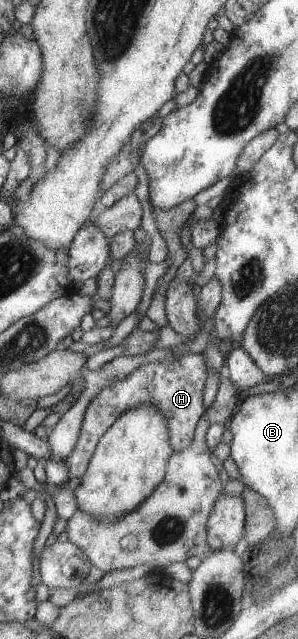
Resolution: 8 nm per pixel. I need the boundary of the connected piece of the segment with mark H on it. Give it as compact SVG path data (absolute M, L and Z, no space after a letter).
M190 354L176 361L152 362L144 364L133 371L123 382L116 382L104 388L90 402L85 411L81 434L74 451L65 459L69 468L70 481L74 477L84 475L93 451L106 430L130 408L137 408L142 404L156 404L166 416L170 443L175 452L184 451L194 439L197 423L205 414L203 389L207 380L207 365L202 354Z

